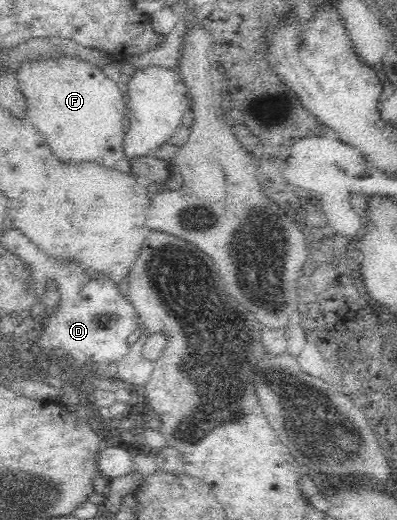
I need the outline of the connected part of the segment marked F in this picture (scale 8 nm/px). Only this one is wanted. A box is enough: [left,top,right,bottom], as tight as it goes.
[17,58,126,166]

